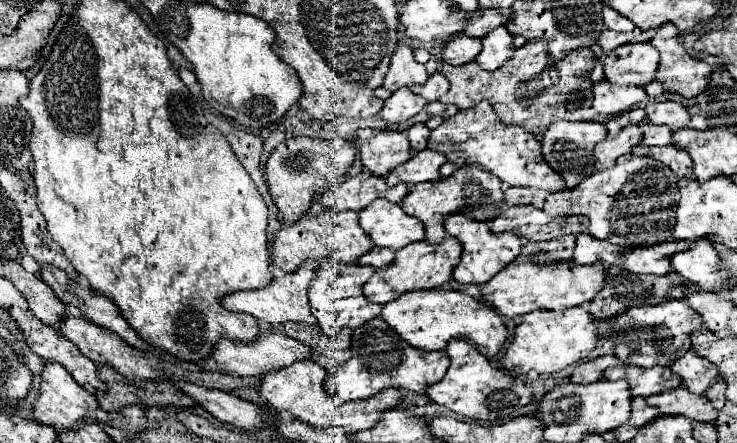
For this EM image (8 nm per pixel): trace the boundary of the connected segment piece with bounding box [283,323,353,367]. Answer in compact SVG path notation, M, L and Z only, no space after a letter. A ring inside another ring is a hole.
M283 323L283 329L291 339L309 345L313 351L313 361L321 367L339 367L351 355L351 329L343 329L333 339L325 337L325 333L321 333L319 327L303 323Z

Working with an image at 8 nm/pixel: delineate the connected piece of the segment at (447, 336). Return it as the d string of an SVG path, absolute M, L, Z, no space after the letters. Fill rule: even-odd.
M413 291L403 293L397 301L391 301L383 307L381 317L395 329L409 345L423 351L443 351L451 339L471 341L487 359L493 359L509 339L509 329L505 317L495 313L489 307L483 307L473 297L461 291Z

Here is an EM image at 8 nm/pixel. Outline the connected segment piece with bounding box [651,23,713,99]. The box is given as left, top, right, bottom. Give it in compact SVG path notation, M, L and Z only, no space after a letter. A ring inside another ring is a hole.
M665 23L659 27L651 43L661 53L657 81L663 83L665 91L691 99L707 89L713 67L687 55L675 25Z

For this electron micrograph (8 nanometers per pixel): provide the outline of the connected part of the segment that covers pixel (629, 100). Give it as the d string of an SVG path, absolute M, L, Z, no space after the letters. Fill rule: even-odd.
M601 81L593 85L593 109L607 119L629 111L633 105L645 99L647 99L647 93L641 87L613 85L609 81Z

